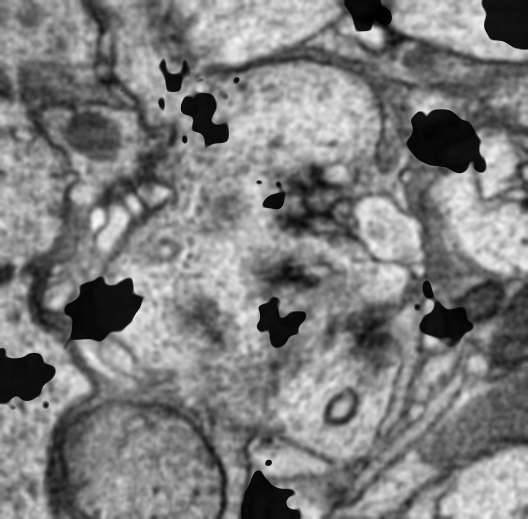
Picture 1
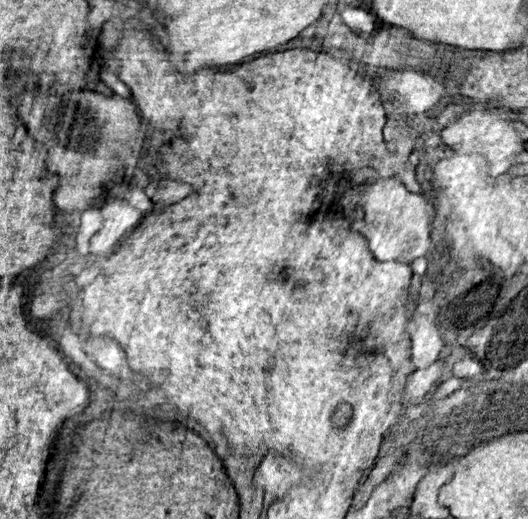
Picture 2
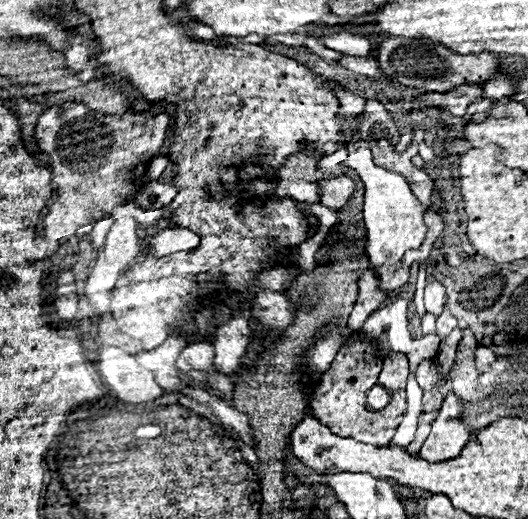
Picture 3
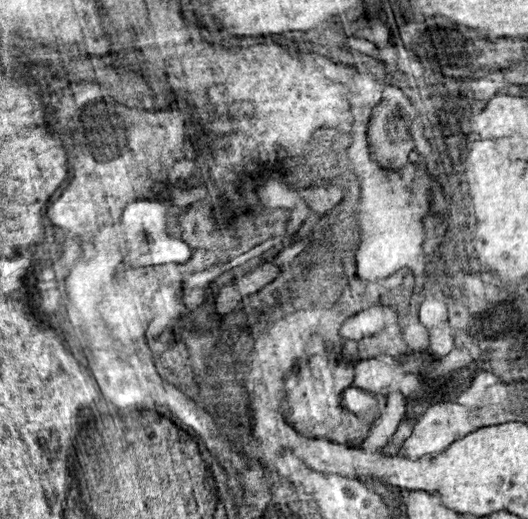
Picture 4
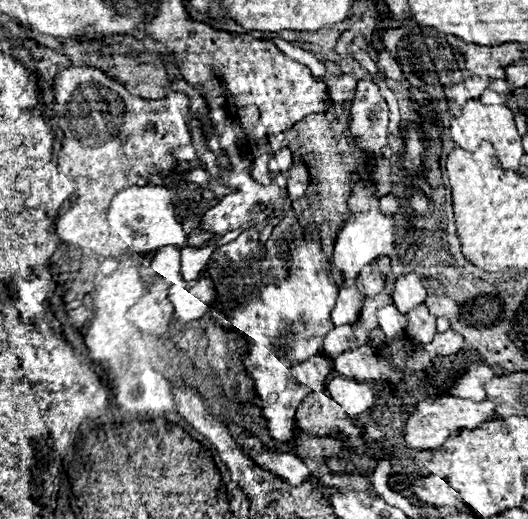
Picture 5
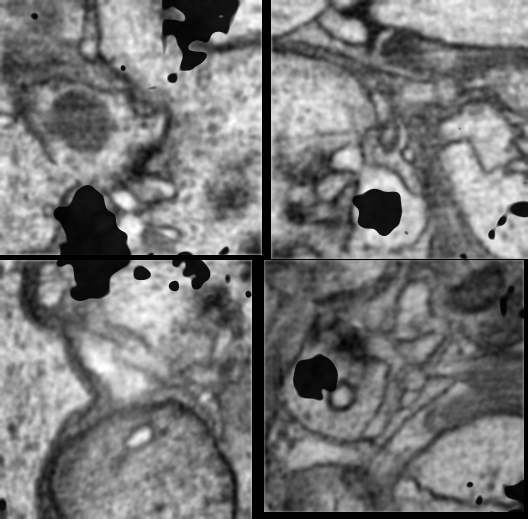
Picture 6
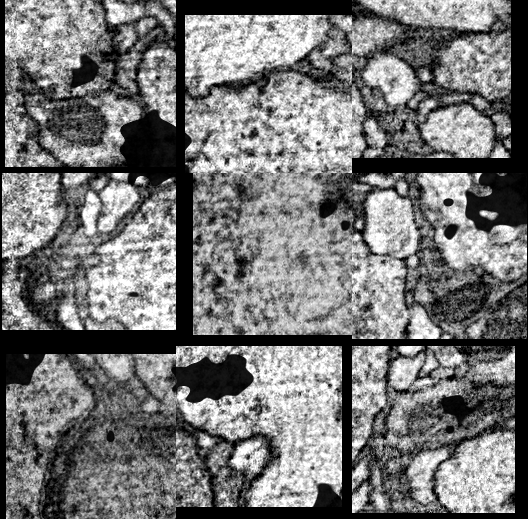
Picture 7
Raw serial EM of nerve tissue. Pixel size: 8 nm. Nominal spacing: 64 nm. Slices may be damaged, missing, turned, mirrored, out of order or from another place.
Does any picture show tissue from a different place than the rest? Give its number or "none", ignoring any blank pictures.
none

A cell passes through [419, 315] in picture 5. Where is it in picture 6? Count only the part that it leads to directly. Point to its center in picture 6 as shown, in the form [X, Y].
[433, 326]

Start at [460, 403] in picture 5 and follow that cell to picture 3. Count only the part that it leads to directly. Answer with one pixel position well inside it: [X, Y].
[447, 436]

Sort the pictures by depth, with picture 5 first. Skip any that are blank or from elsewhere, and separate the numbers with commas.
5, 4, 3, 6, 1, 2, 7

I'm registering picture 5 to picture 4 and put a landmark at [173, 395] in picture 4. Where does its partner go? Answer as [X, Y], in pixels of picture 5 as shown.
[191, 400]

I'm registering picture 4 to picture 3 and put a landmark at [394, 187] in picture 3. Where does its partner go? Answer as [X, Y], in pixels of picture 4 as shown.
[391, 185]

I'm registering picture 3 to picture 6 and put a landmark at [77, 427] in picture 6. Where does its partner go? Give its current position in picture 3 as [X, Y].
[86, 413]

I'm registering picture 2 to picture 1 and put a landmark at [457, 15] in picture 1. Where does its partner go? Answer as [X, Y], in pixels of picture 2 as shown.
[441, 1]

